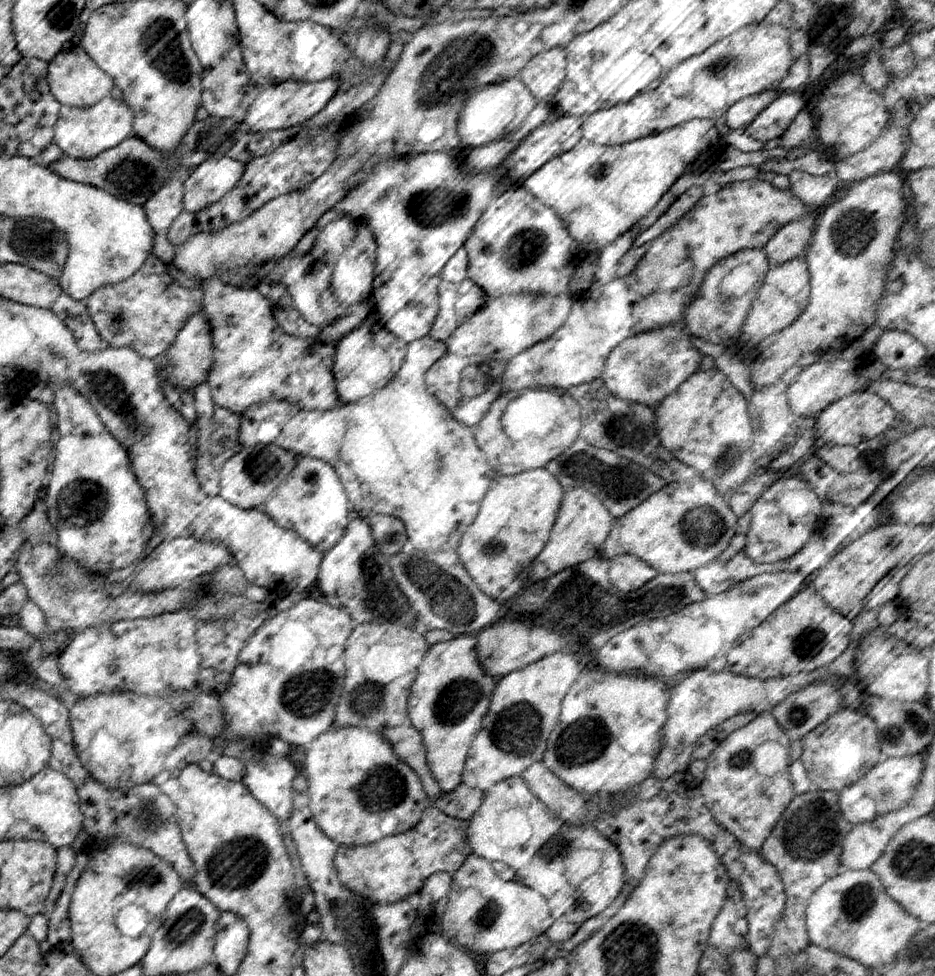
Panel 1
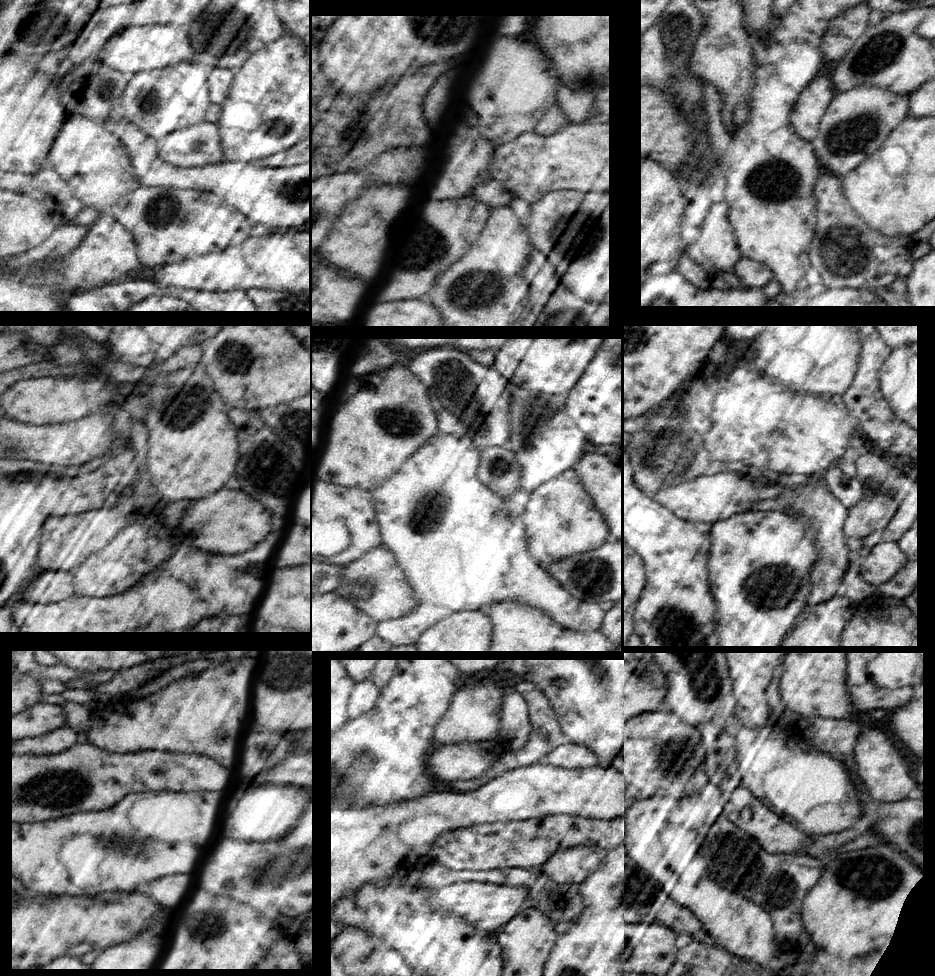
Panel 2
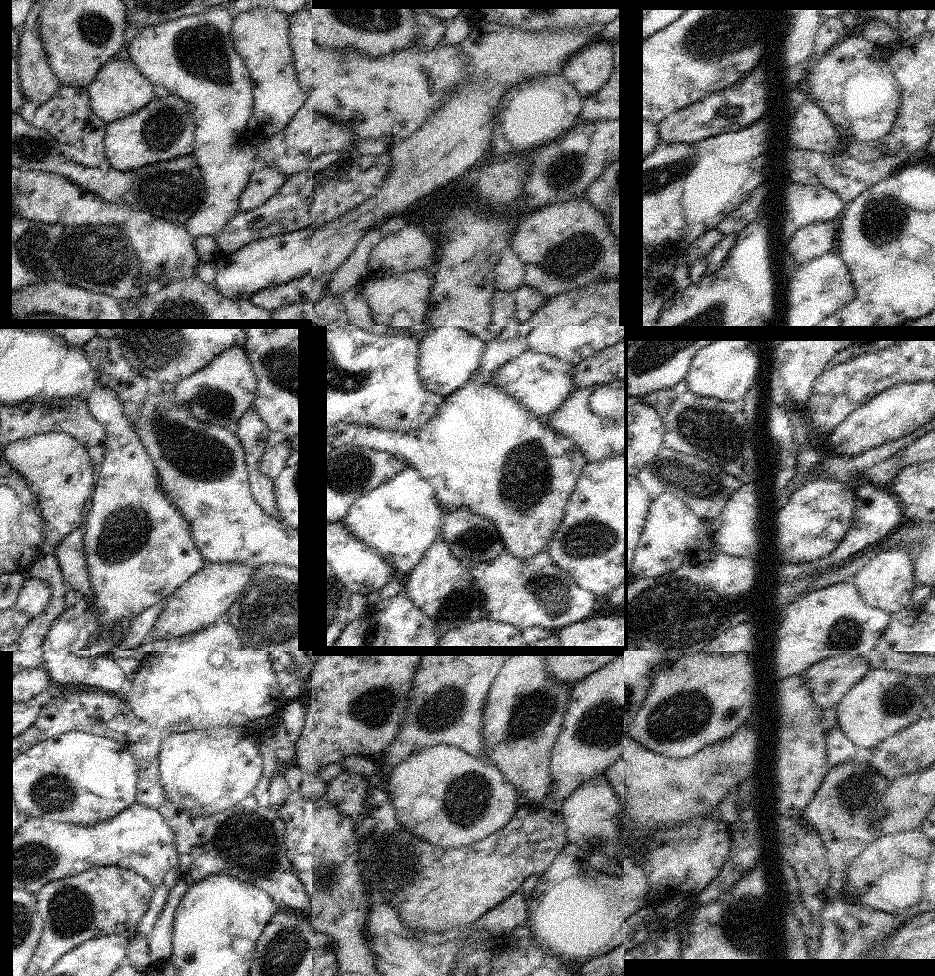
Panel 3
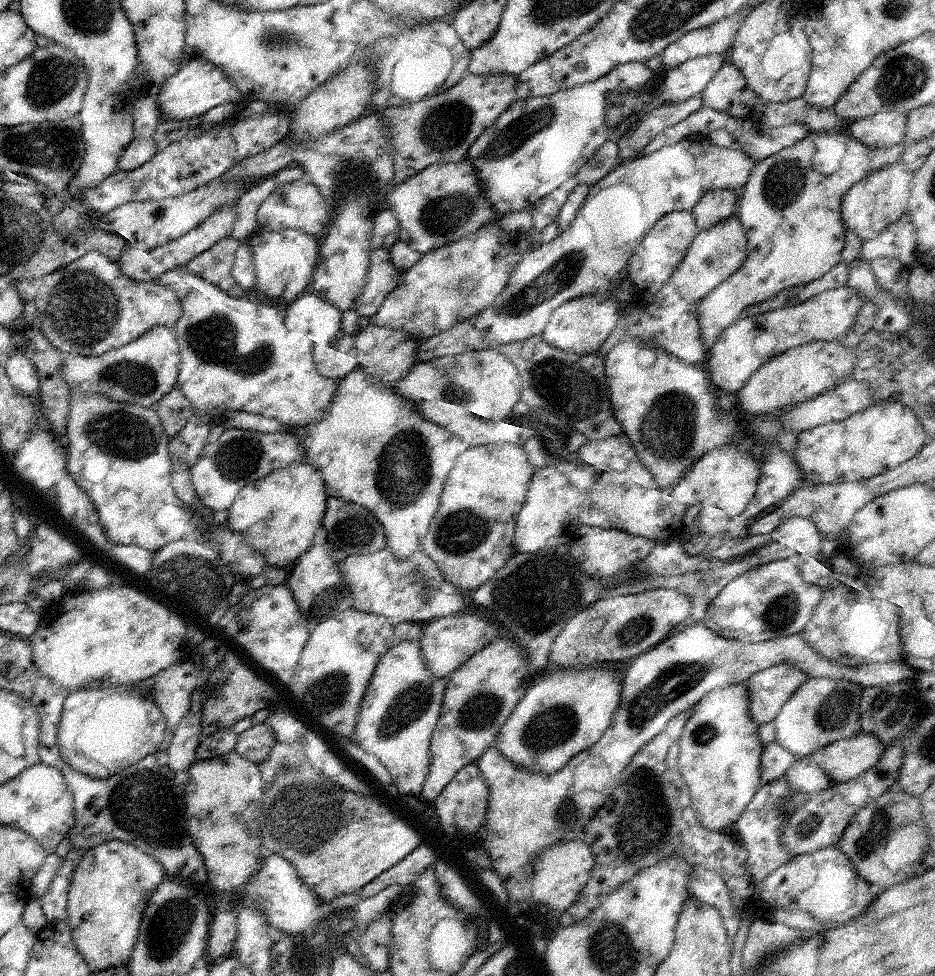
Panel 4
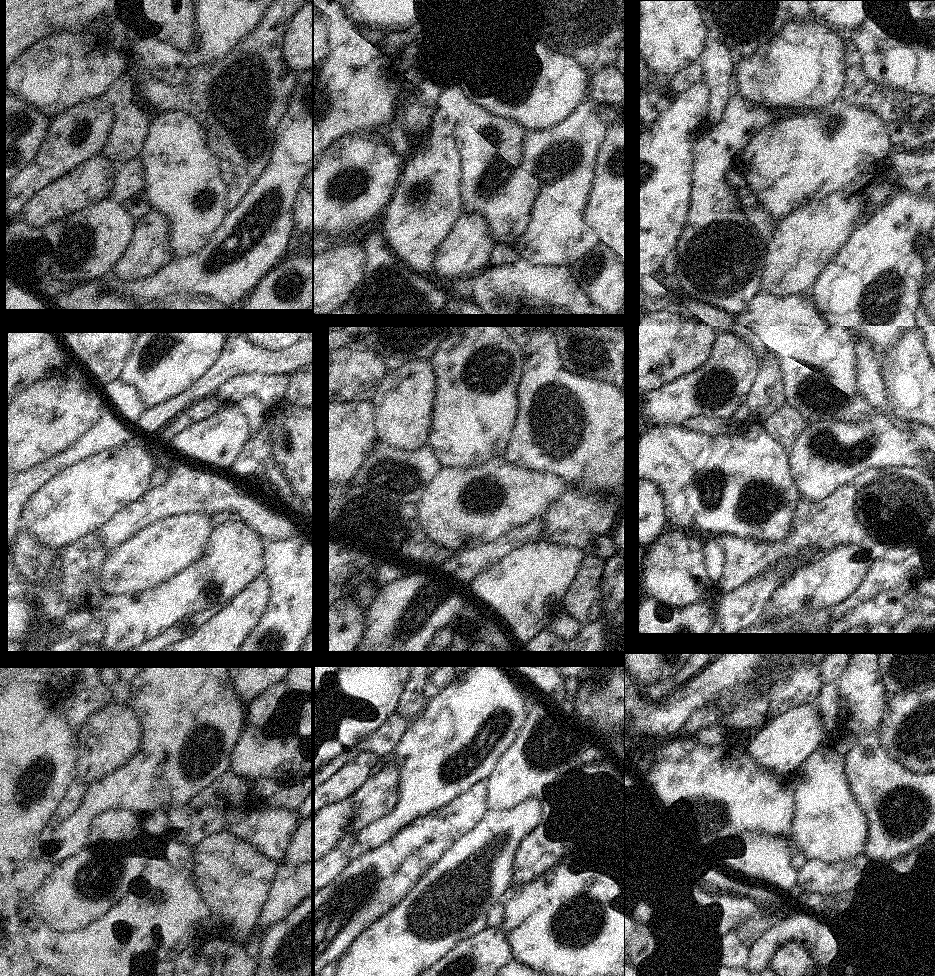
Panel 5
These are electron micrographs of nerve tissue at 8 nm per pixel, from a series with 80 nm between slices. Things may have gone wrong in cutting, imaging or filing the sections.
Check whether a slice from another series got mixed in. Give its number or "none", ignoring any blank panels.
none

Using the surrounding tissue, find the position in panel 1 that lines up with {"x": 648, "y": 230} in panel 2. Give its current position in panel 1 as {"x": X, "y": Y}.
{"x": 334, "y": 775}

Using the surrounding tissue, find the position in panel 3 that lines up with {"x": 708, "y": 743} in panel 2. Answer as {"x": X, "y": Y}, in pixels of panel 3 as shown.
{"x": 132, "y": 365}

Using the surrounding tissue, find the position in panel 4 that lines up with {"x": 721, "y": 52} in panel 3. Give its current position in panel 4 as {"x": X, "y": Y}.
{"x": 576, "y": 8}

